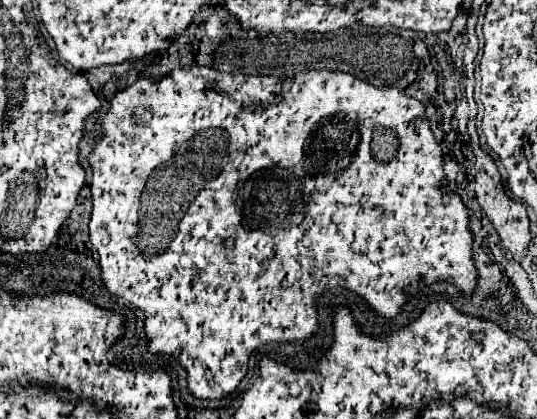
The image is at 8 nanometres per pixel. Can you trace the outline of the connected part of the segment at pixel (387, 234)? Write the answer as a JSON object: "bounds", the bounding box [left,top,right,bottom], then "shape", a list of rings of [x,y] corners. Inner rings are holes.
{"bounds":[87,65,479,401],"shape":[[[187,65],[175,69],[159,81],[139,79],[131,87],[117,91],[111,99],[109,111],[101,115],[99,123],[103,135],[97,139],[87,161],[93,169],[89,239],[99,253],[101,281],[109,293],[125,297],[133,307],[145,313],[147,351],[151,355],[163,353],[175,357],[187,373],[187,389],[195,399],[219,401],[231,395],[247,373],[249,355],[261,345],[271,341],[295,343],[313,337],[319,331],[317,301],[325,289],[351,289],[371,307],[373,313],[393,319],[403,311],[410,299],[407,291],[412,291],[412,288],[413,291],[414,288],[415,291],[424,291],[433,283],[449,281],[461,295],[469,297],[477,287],[479,275],[473,263],[469,209],[447,185],[443,151],[429,127],[425,105],[397,87],[373,87],[369,81],[359,79],[353,73],[333,69],[305,69],[291,79],[285,79],[275,75],[223,73],[205,65]],[[375,131],[385,135],[385,151],[379,151],[379,155],[371,151]],[[145,193],[153,193],[153,201],[161,201],[161,209],[145,209],[145,205],[141,205],[141,197],[145,197]],[[261,245],[273,245],[273,253],[269,253],[269,257],[261,257]]]}

